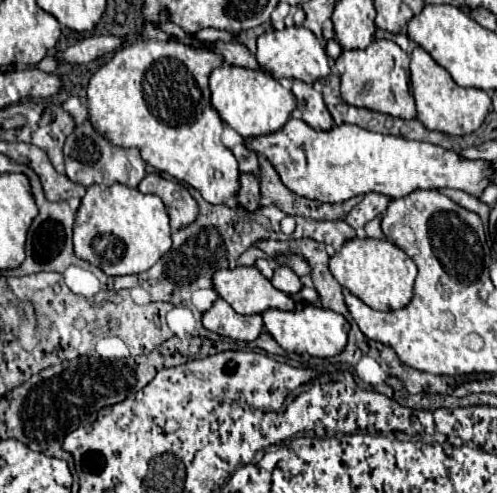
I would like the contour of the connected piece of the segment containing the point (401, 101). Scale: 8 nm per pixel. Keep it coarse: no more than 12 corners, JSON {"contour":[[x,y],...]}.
{"contour":[[375,39],[335,59],[341,97],[399,119],[417,115],[409,55]]}

